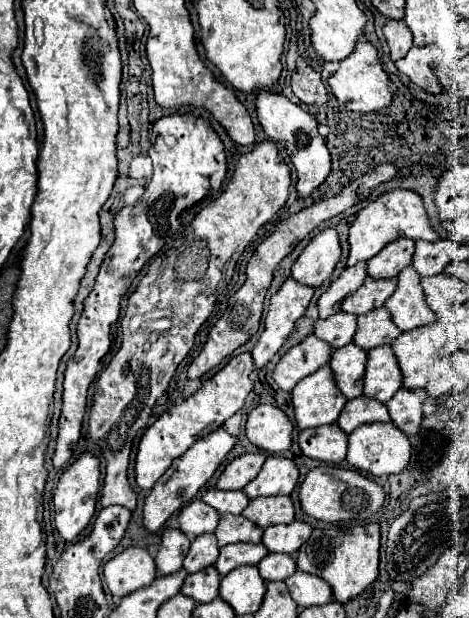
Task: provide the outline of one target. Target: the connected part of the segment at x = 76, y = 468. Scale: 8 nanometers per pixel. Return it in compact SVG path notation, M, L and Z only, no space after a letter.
M83 452L73 464L69 464L63 470L63 474L55 486L55 492L53 492L55 526L67 542L73 542L91 522L91 518L95 514L97 494L99 494L99 460L91 452Z

